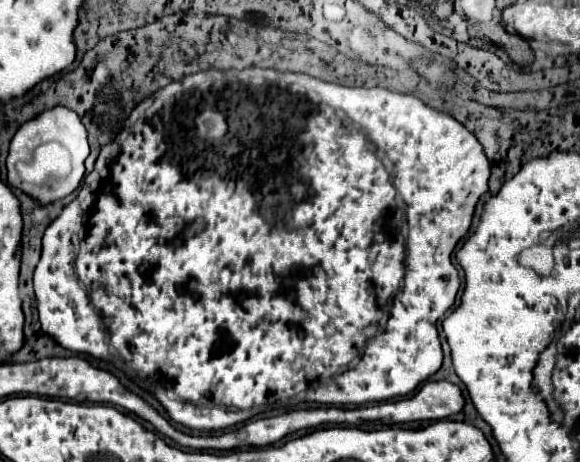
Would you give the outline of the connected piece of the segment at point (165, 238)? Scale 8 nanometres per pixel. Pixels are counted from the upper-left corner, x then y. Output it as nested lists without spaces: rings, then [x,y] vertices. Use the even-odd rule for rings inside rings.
[[[208,69],[208,71],[200,71],[200,73],[192,73],[192,75],[186,75],[186,77],[184,77],[184,79],[180,79],[180,81],[172,81],[172,83],[170,83],[170,85],[166,85],[166,87],[162,87],[162,89],[158,89],[158,91],[156,91],[156,93],[152,93],[152,95],[150,95],[150,97],[148,97],[148,99],[145,99],[145,100],[143,100],[143,101],[142,101],[142,102],[141,102],[141,103],[139,103],[139,104],[138,104],[138,105],[137,105],[137,106],[136,106],[136,107],[135,107],[135,108],[134,108],[134,109],[133,109],[133,111],[132,111],[132,113],[131,113],[131,115],[130,115],[130,116],[129,116],[129,118],[128,118],[128,119],[127,119],[127,120],[126,120],[126,122],[125,122],[125,126],[124,126],[124,128],[123,128],[123,130],[122,130],[122,131],[121,131],[121,133],[122,133],[122,132],[126,132],[126,135],[125,135],[125,136],[124,136],[124,135],[123,135],[123,134],[122,134],[122,136],[123,136],[123,137],[125,137],[125,139],[126,139],[126,137],[127,137],[127,136],[128,136],[128,139],[126,139],[126,141],[124,141],[124,147],[122,147],[122,149],[120,149],[120,153],[118,153],[118,155],[116,155],[116,157],[114,157],[114,159],[112,159],[112,160],[110,160],[110,157],[108,157],[108,158],[109,158],[109,159],[102,159],[102,148],[101,148],[101,154],[100,154],[100,155],[99,155],[99,156],[98,156],[98,158],[97,158],[97,160],[96,160],[96,162],[95,162],[95,166],[94,166],[94,169],[93,169],[93,171],[92,171],[92,172],[91,172],[91,173],[89,173],[89,174],[88,174],[88,175],[87,175],[87,176],[86,176],[86,177],[85,177],[85,179],[84,179],[84,183],[85,183],[85,188],[86,188],[86,189],[87,189],[87,190],[88,190],[88,191],[90,191],[90,192],[79,192],[79,194],[78,194],[78,196],[77,196],[77,198],[76,198],[76,199],[75,199],[75,200],[73,200],[73,201],[72,201],[72,202],[70,202],[70,203],[68,203],[68,205],[66,205],[66,207],[64,207],[64,209],[62,209],[62,213],[60,213],[60,215],[58,215],[58,217],[56,217],[56,219],[54,219],[54,221],[52,221],[52,223],[50,223],[50,225],[48,225],[48,229],[46,229],[46,233],[44,233],[44,235],[43,235],[43,237],[42,237],[42,257],[40,257],[40,263],[38,263],[38,267],[36,267],[36,271],[34,271],[34,291],[36,291],[36,301],[38,301],[38,313],[40,313],[40,323],[42,323],[42,331],[44,331],[44,333],[48,333],[48,335],[50,335],[50,337],[52,337],[52,339],[54,339],[54,341],[56,341],[56,343],[58,343],[58,345],[60,345],[60,347],[64,347],[64,349],[70,349],[70,351],[76,351],[76,353],[88,353],[88,355],[92,355],[92,357],[94,357],[94,359],[100,359],[100,361],[110,361],[110,363],[112,363],[112,365],[116,365],[116,359],[120,359],[120,361],[122,361],[122,365],[124,365],[124,367],[126,367],[126,369],[132,369],[132,371],[134,371],[134,377],[136,377],[136,379],[138,379],[138,383],[140,383],[140,387],[144,387],[144,389],[146,389],[146,391],[150,391],[150,393],[152,393],[152,395],[154,395],[154,397],[158,397],[158,399],[160,399],[160,403],[162,403],[162,405],[164,405],[164,409],[166,409],[166,411],[168,411],[168,415],[170,415],[170,419],[172,419],[172,421],[176,421],[176,423],[178,423],[178,425],[184,425],[184,427],[188,427],[188,429],[192,429],[192,431],[222,431],[222,429],[226,429],[226,427],[232,427],[232,425],[236,425],[236,423],[240,423],[240,421],[244,421],[244,419],[248,419],[248,409],[252,409],[252,407],[254,407],[254,405],[256,405],[256,407],[264,407],[264,405],[266,405],[266,407],[268,407],[268,409],[276,409],[276,407],[280,407],[280,405],[282,405],[282,409],[284,409],[284,407],[286,407],[286,405],[288,405],[288,407],[290,407],[290,405],[298,405],[298,403],[302,403],[302,401],[314,401],[314,403],[319,403],[319,404],[322,404],[322,405],[364,405],[364,404],[367,404],[367,403],[378,403],[378,401],[388,401],[388,399],[394,399],[394,397],[404,397],[404,395],[408,395],[408,393],[412,393],[412,391],[414,391],[414,389],[416,389],[416,387],[418,387],[418,385],[420,385],[420,383],[422,383],[422,381],[426,381],[426,379],[428,379],[428,377],[430,377],[430,375],[432,375],[432,373],[436,373],[436,371],[438,371],[438,369],[440,369],[440,365],[442,365],[442,347],[440,347],[440,337],[438,337],[438,329],[436,329],[436,321],[438,321],[438,319],[440,319],[440,317],[442,317],[442,315],[444,315],[444,313],[446,313],[446,311],[448,311],[448,309],[450,309],[450,307],[452,307],[452,303],[454,303],[454,299],[456,299],[456,293],[458,293],[458,285],[460,285],[460,279],[458,279],[458,271],[456,271],[456,269],[454,269],[454,265],[452,265],[452,261],[450,261],[450,255],[452,255],[452,249],[454,249],[454,245],[456,245],[456,243],[458,243],[458,241],[460,241],[460,237],[462,237],[462,235],[466,235],[466,233],[468,233],[468,229],[470,229],[470,223],[472,223],[472,215],[474,215],[474,207],[476,207],[476,203],[478,203],[478,199],[480,199],[480,197],[482,197],[482,195],[484,195],[484,193],[486,193],[486,191],[488,191],[488,177],[490,177],[490,161],[488,161],[488,159],[486,159],[486,155],[484,155],[484,149],[482,149],[482,145],[480,145],[480,143],[478,143],[478,139],[476,139],[476,137],[474,137],[474,135],[472,135],[472,133],[470,133],[470,131],[468,131],[468,129],[466,129],[466,127],[464,127],[464,125],[462,125],[462,123],[458,123],[458,121],[456,121],[456,119],[454,119],[454,117],[452,117],[452,115],[450,115],[450,113],[442,113],[442,111],[438,111],[438,109],[434,109],[434,107],[428,107],[428,105],[426,105],[426,103],[424,103],[424,101],[422,101],[422,99],[418,99],[418,97],[414,97],[414,95],[404,95],[404,93],[394,93],[394,91],[390,91],[390,89],[382,89],[382,87],[344,87],[344,85],[336,85],[336,83],[328,83],[328,93],[316,93],[316,97],[318,97],[318,101],[316,101],[316,99],[314,99],[314,97],[306,97],[306,95],[304,95],[304,91],[300,91],[300,75],[304,75],[304,73],[282,73],[282,71],[272,71],[272,69],[264,69],[264,71],[268,71],[268,75],[266,75],[266,77],[268,77],[268,93],[262,93],[262,89],[254,89],[254,73],[250,73],[250,69],[244,69],[244,71],[236,71],[236,69],[228,69],[228,71],[220,71],[220,69]],[[196,107],[210,107],[210,111],[202,111],[202,113],[200,113],[200,111],[198,111],[198,113],[196,113]],[[198,127],[218,127],[218,129],[220,129],[220,131],[218,131],[218,133],[216,133],[216,135],[214,135],[214,137],[212,137],[212,141],[214,141],[214,143],[212,143],[212,141],[210,141],[210,143],[208,143],[208,141],[206,141],[206,137],[202,137],[202,133],[198,133]],[[376,147],[380,147],[380,149],[382,149],[382,151],[384,151],[384,153],[386,153],[386,155],[388,155],[388,159],[390,159],[390,161],[392,161],[392,175],[394,175],[394,185],[396,185],[396,189],[398,189],[398,193],[400,193],[400,195],[402,195],[402,199],[404,199],[404,204],[405,204],[405,206],[406,206],[406,219],[404,219],[404,211],[402,211],[402,209],[400,209],[400,207],[398,207],[398,203],[396,203],[396,189],[394,189],[394,185],[392,185],[392,179],[390,179],[390,173],[388,173],[388,169],[386,169],[386,167],[384,167],[384,163],[382,163],[382,159],[378,159],[378,151],[376,151]],[[402,279],[404,279],[404,285],[402,285],[402,289],[400,289],[400,293],[398,293],[398,295],[396,295],[396,299],[394,299],[394,307],[392,307],[392,311],[390,311],[390,317],[388,317],[388,323],[386,323],[386,327],[384,327],[384,331],[382,331],[382,327],[380,327],[380,321],[382,321],[382,319],[384,319],[384,317],[386,317],[386,309],[388,309],[388,305],[390,305],[390,299],[392,299],[392,297],[394,297],[394,293],[396,293],[396,289],[398,289],[398,287],[400,287],[400,281],[402,281]]]

